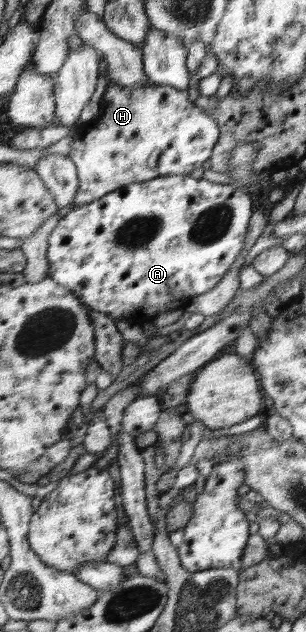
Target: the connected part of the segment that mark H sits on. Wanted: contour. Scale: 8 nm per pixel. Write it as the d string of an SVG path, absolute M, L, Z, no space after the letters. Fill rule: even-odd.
M107 79L108 85L106 89L106 95L102 98L102 106L99 109L99 114L94 118L82 135L78 135L74 138L71 150L67 155L77 167L77 178L79 181L79 188L73 199L74 206L72 210L86 205L90 202L95 202L97 199L103 198L104 195L110 194L111 191L118 189L119 187L130 186L132 183L142 183L150 181L154 178L164 177L165 175L188 175L192 171L202 167L202 162L211 158L214 153L215 146L218 145L219 134L221 129L217 121L207 112L200 109L196 103L192 103L191 99L188 99L187 90L180 90L172 87L171 85L160 85L159 83L151 83L151 85L141 85L140 87L120 87L119 85L112 85Z

